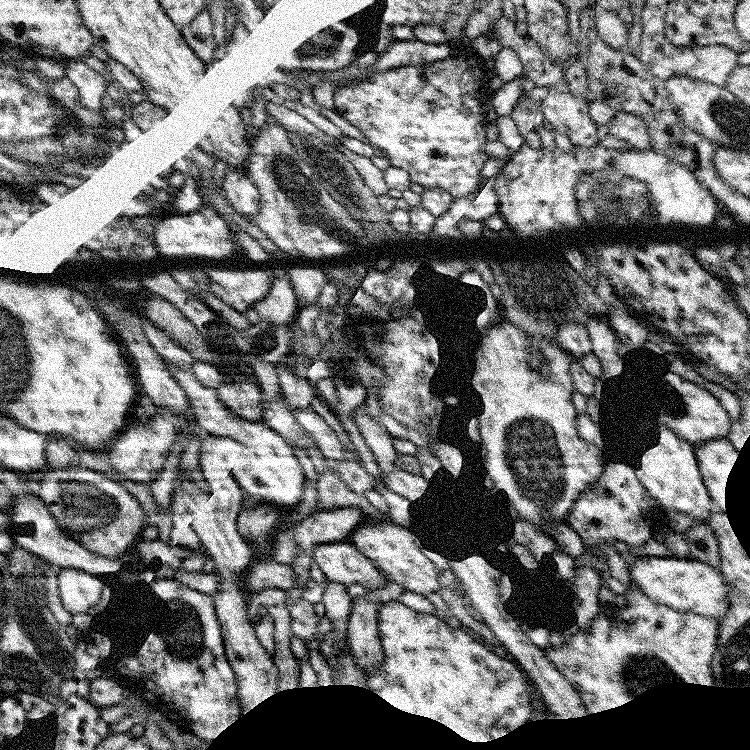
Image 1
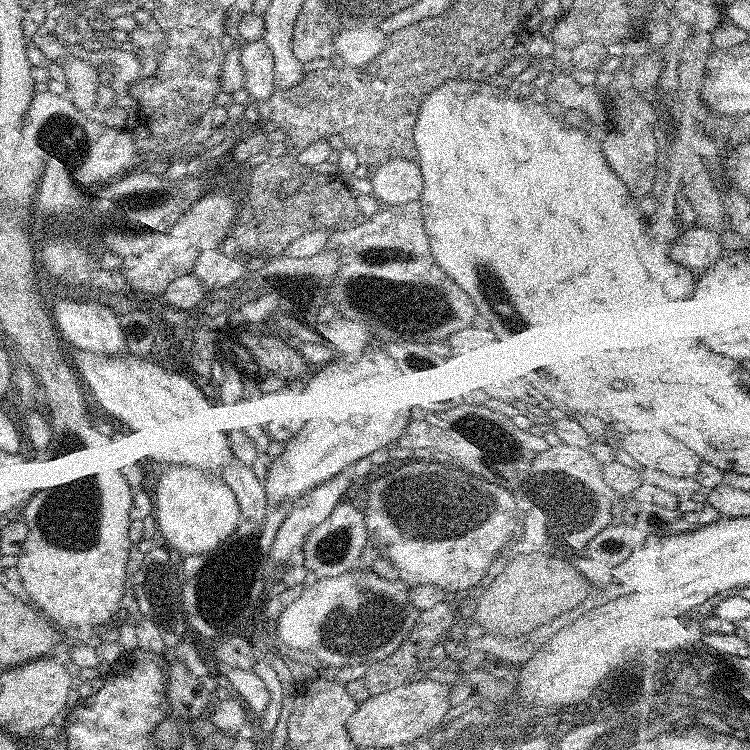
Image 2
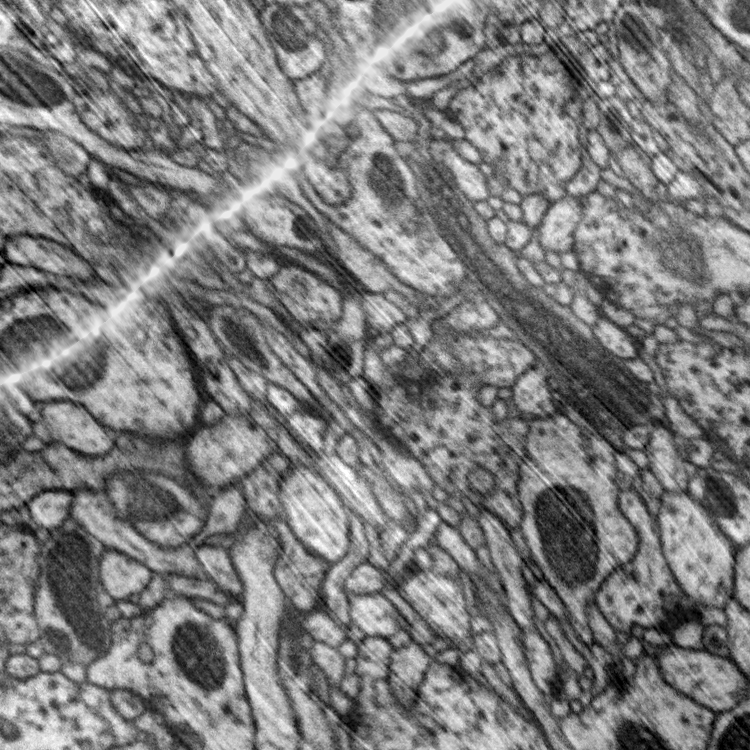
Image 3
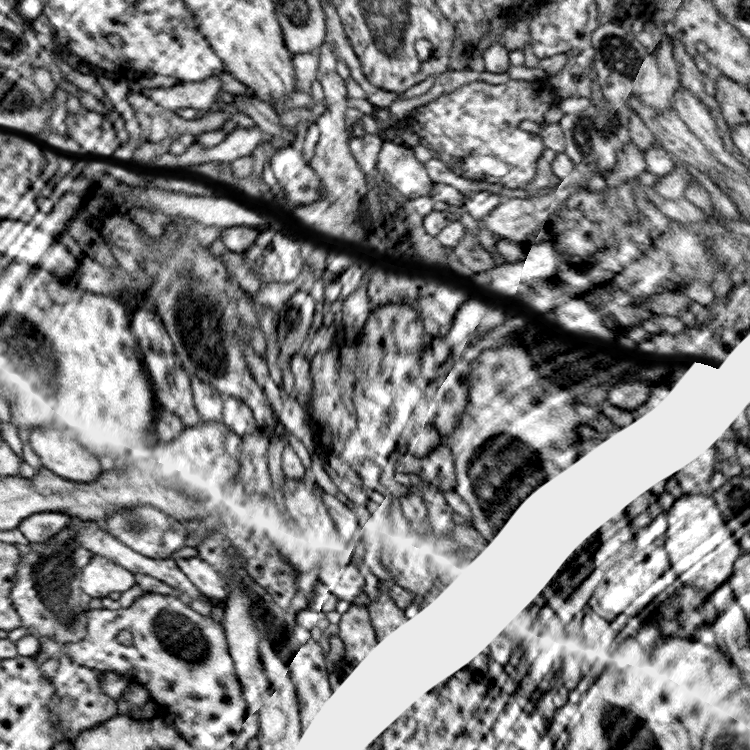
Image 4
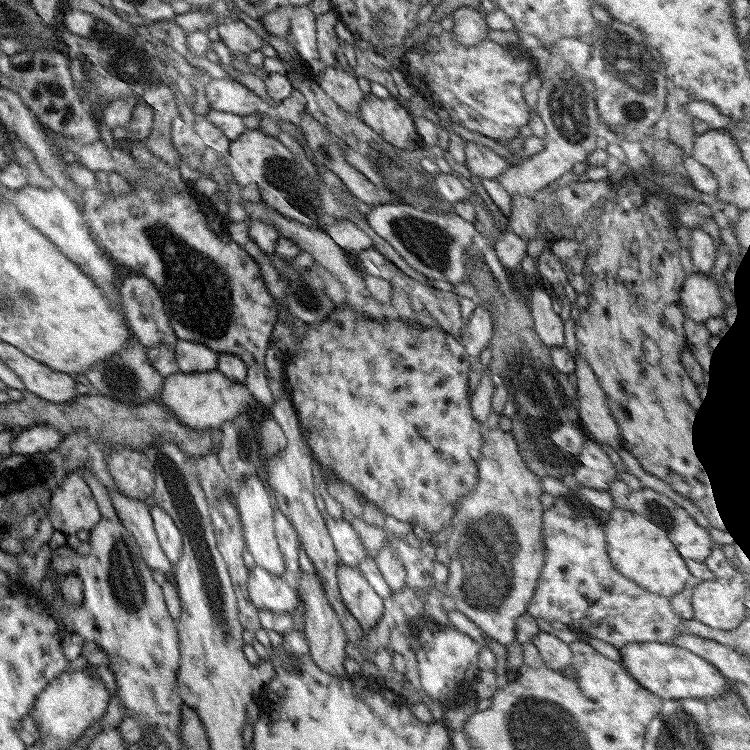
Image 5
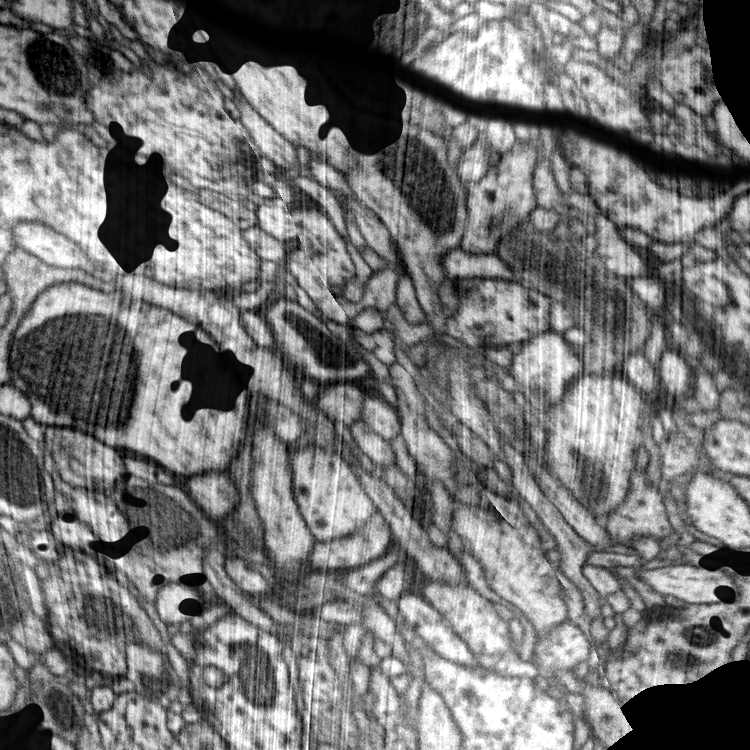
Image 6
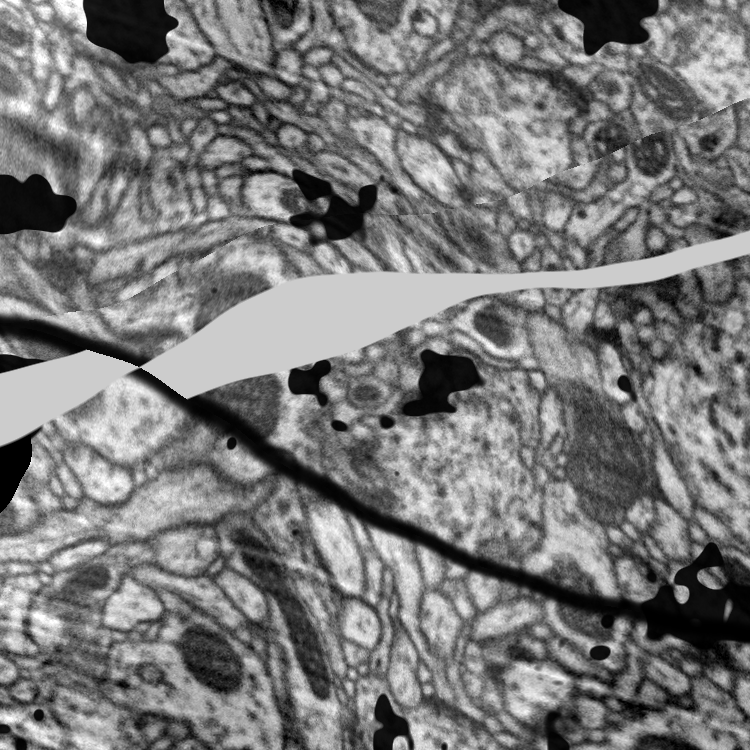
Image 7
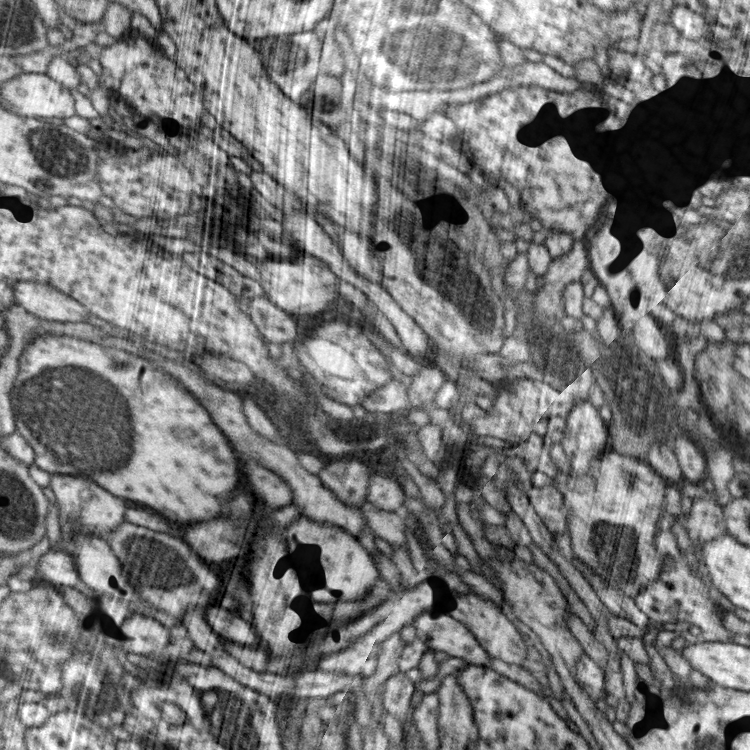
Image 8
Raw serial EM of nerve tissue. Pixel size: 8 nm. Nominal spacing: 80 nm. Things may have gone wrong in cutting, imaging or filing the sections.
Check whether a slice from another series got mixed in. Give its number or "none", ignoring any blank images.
2

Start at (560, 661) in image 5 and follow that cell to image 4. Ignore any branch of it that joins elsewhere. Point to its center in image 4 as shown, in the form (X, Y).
(598, 633)

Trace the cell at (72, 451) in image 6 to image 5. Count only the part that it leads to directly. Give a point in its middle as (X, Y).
(49, 385)

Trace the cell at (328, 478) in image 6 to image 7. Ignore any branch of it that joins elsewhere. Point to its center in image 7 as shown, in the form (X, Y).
(328, 527)

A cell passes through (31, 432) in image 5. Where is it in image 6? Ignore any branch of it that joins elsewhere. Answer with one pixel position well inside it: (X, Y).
(70, 532)

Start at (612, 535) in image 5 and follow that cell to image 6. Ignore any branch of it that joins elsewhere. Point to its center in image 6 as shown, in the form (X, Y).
(718, 512)

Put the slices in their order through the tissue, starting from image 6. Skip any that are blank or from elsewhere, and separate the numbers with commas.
6, 8, 1, 3, 4, 7, 5

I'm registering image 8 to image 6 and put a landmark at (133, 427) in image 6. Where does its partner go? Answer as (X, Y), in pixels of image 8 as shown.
(136, 481)

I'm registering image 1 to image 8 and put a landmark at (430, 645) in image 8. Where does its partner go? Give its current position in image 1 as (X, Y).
(338, 580)

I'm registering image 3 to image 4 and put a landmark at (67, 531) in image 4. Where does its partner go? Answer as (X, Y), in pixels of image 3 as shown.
(78, 511)

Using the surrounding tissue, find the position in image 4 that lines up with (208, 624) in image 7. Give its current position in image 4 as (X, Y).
(173, 599)

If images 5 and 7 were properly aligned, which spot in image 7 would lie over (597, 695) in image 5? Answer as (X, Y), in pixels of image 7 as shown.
(721, 732)

